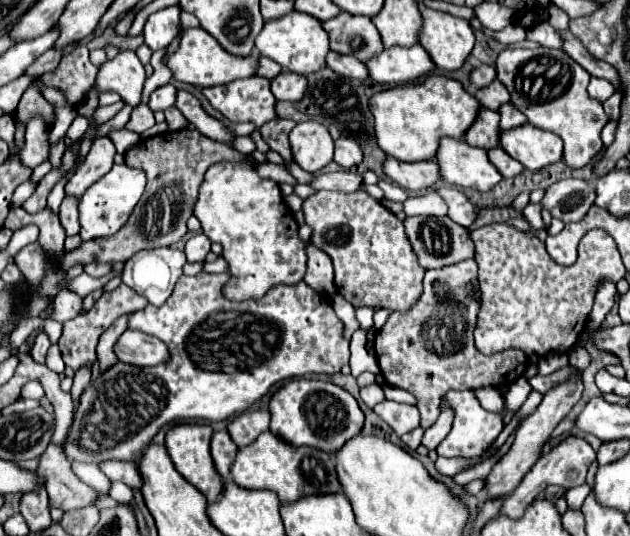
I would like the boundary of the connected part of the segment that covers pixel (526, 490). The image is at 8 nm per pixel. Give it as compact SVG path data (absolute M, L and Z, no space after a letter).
M568 436L568 438L564 438L564 440L562 440L560 444L556 444L548 454L542 454L542 456L540 456L540 460L532 466L532 470L522 478L520 486L504 500L500 512L506 514L506 516L510 516L510 518L518 518L518 516L522 516L524 508L526 508L548 484L558 484L558 486L562 486L564 490L570 490L570 488L574 488L574 486L584 484L584 480L586 480L586 470L588 470L588 466L590 466L594 460L596 460L596 450L590 446L588 440L578 438L578 436Z

